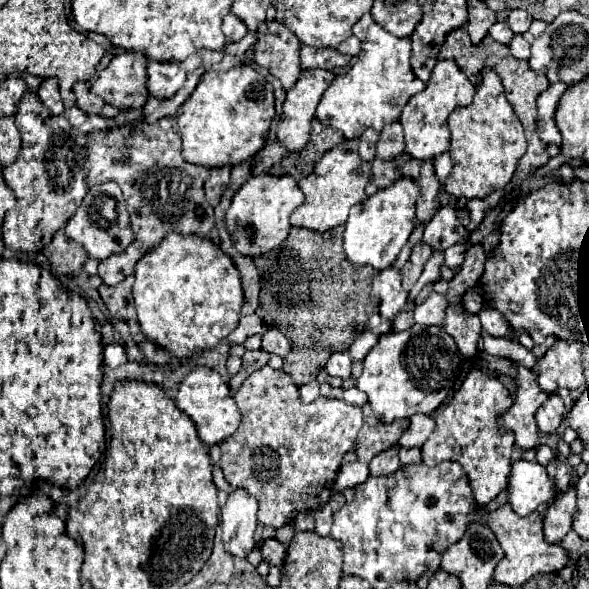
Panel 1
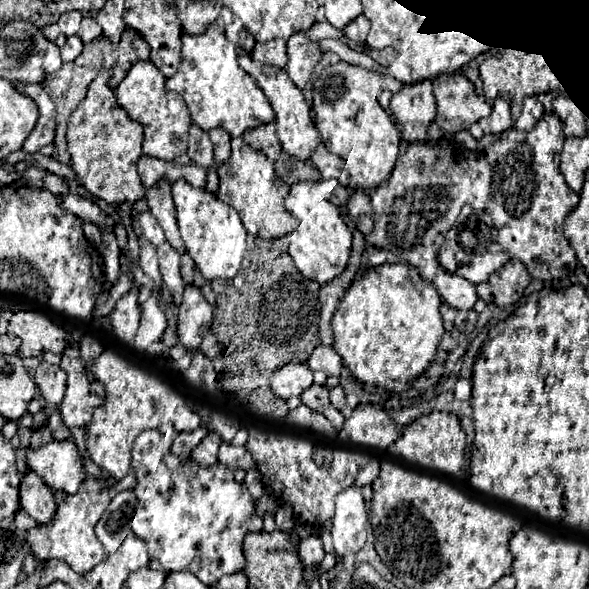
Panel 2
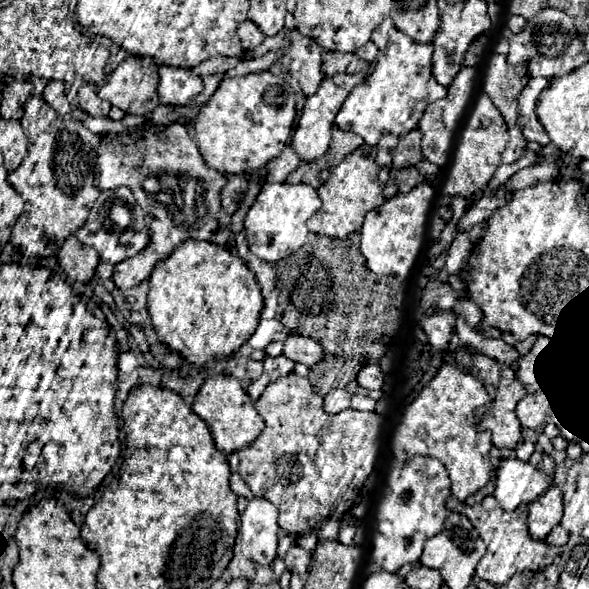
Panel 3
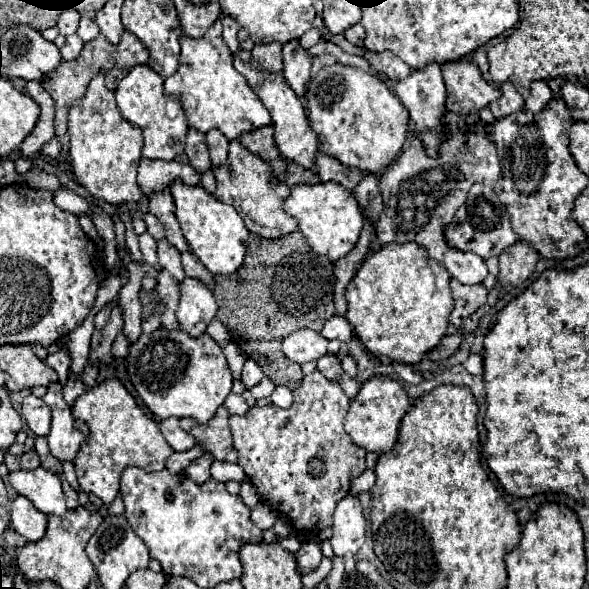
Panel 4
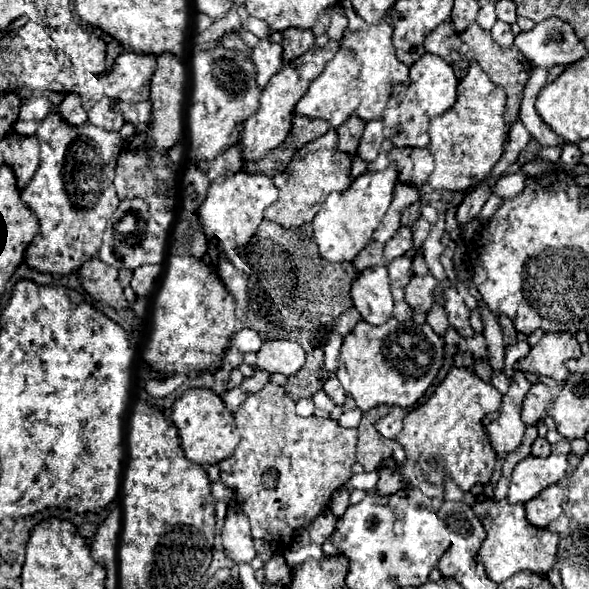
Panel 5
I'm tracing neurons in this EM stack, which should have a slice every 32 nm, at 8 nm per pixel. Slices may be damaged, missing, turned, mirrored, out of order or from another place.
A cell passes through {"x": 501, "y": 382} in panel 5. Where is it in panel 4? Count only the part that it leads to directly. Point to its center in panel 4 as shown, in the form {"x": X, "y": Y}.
{"x": 74, "y": 387}

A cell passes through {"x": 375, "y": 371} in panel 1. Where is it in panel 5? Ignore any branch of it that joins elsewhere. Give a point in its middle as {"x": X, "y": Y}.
{"x": 393, "y": 364}

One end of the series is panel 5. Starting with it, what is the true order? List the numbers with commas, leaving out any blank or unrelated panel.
5, 4, 2, 3, 1

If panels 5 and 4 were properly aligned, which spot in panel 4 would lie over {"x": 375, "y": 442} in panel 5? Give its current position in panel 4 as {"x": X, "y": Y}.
{"x": 213, "y": 431}

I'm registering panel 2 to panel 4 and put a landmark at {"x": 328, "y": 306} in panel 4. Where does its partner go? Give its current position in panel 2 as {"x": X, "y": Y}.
{"x": 315, "y": 336}

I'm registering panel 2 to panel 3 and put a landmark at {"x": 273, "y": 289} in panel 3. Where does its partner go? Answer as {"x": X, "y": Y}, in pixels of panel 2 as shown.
{"x": 322, "y": 312}

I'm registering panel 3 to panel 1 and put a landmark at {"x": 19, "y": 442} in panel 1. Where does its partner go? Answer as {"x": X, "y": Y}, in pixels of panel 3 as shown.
{"x": 31, "y": 445}

